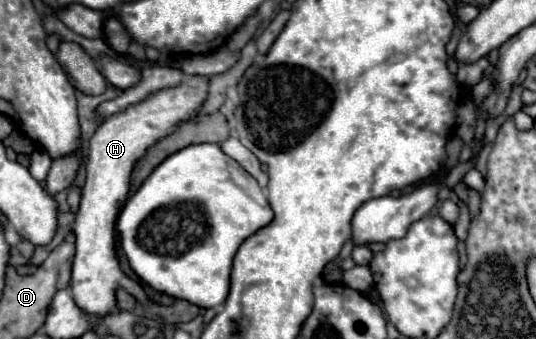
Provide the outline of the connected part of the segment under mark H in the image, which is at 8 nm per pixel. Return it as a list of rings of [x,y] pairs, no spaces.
[[[201,75],[191,77],[189,81],[157,91],[153,97],[145,99],[143,103],[129,105],[125,113],[117,117],[109,117],[103,125],[93,133],[89,141],[89,151],[85,157],[85,185],[81,207],[75,215],[73,233],[75,233],[75,259],[73,259],[73,273],[71,273],[71,295],[77,307],[89,317],[105,317],[107,313],[115,311],[115,289],[123,287],[129,295],[133,295],[139,303],[153,303],[143,287],[129,279],[121,269],[115,253],[115,221],[125,205],[129,193],[129,173],[137,161],[153,145],[171,133],[179,121],[195,115],[207,95],[207,81]]]

